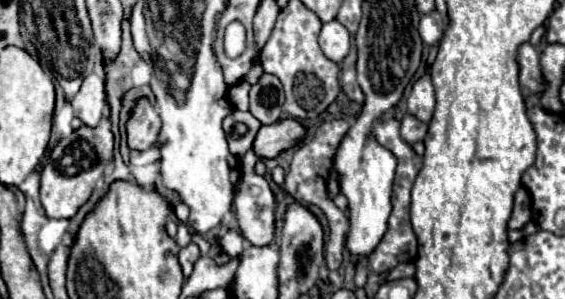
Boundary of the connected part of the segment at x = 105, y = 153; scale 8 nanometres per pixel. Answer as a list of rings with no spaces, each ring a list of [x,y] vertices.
[[[109,110],[97,128],[81,126],[69,138],[61,140],[49,154],[49,162],[41,172],[41,204],[49,218],[73,218],[73,214],[89,200],[95,182],[103,176],[105,164],[113,158],[113,134]]]

